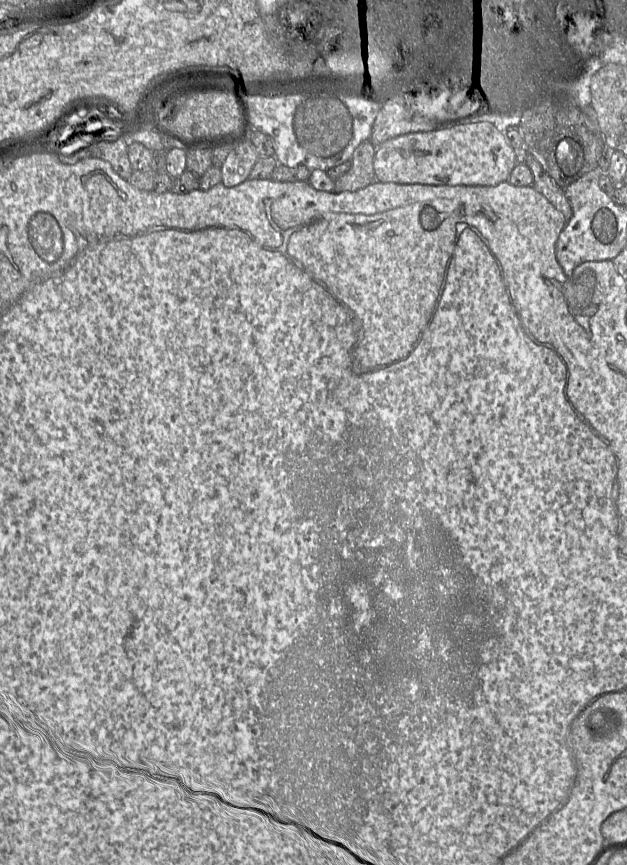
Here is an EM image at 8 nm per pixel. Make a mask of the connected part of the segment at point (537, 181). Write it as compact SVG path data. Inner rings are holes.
M529 153L524 163L533 174L533 187L562 213L567 223L572 217L572 207L564 194L564 189L552 181L537 160Z

